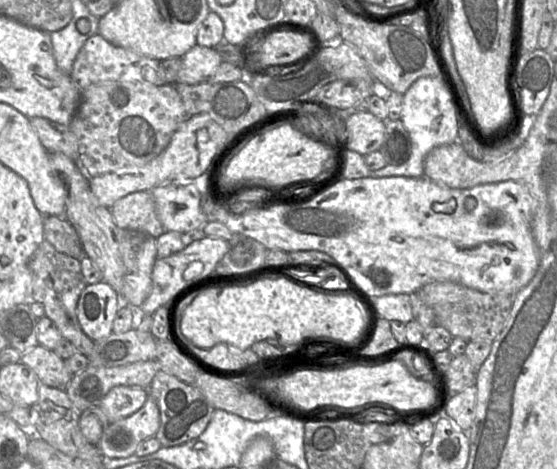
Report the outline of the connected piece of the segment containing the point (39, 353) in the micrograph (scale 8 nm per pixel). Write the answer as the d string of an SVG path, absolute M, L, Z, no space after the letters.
M40 344L22 353L20 362L35 372L40 384L60 390L66 390L73 376L62 358Z

